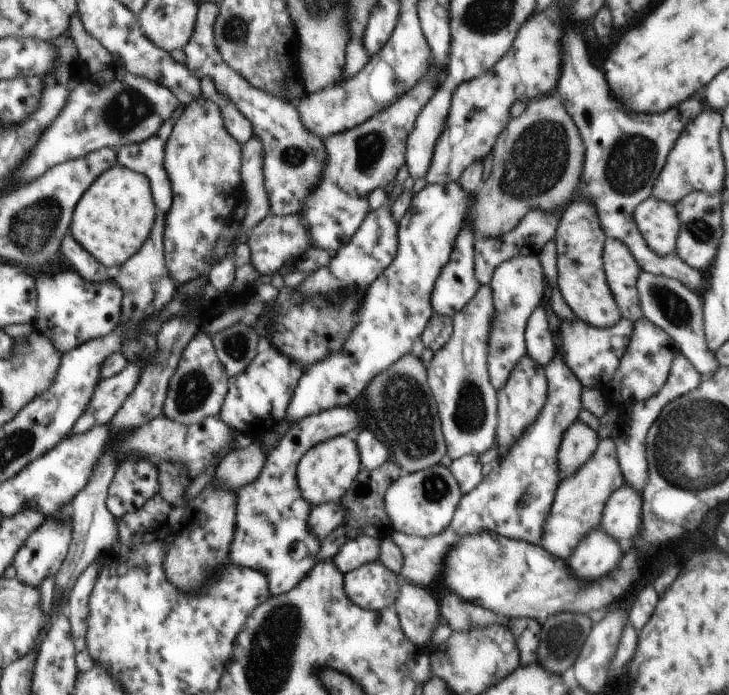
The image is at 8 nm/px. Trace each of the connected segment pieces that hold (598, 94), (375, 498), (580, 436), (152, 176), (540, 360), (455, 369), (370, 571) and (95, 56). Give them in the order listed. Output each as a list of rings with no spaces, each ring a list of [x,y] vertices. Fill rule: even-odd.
[[[566,20],[566,40],[562,39],[562,68],[556,90],[562,104],[566,104],[568,116],[572,114],[572,120],[578,126],[586,148],[582,178],[575,189],[572,202],[578,200],[578,197],[588,200],[597,209],[599,226],[604,232],[604,237],[624,242],[638,262],[640,270],[678,280],[689,290],[698,290],[702,282],[701,272],[688,267],[675,252],[666,257],[654,255],[636,229],[632,214],[651,196],[652,188],[663,170],[668,154],[685,127],[706,107],[700,94],[682,102],[678,110],[654,114],[652,122],[650,116],[638,116],[644,118],[644,122],[636,126],[634,114],[626,110],[626,106],[620,106],[620,102],[608,94],[606,80],[602,72],[590,64],[588,46],[580,36],[578,24],[572,20]],[[634,132],[638,132],[636,138]]]
[[[391,459],[374,471],[362,470],[357,475],[351,488],[339,502],[347,512],[346,521],[322,540],[321,548],[317,555],[317,562],[333,560],[344,543],[361,535],[369,535],[382,540],[393,534],[394,529],[389,524],[389,519],[385,512],[384,498],[388,488],[398,478],[401,478],[402,474],[403,472],[399,464]]]
[[[576,420],[566,432],[558,452],[559,478],[566,479],[582,467],[597,450],[599,438],[591,427]]]
[[[185,106],[177,107],[173,114],[161,125],[156,135],[140,143],[122,146],[117,152],[117,165],[146,176],[155,210],[162,215],[170,211],[173,204],[171,181],[163,166],[165,145],[174,124],[183,114]]]
[[[540,306],[529,317],[525,329],[527,356],[538,365],[546,367],[557,354],[554,334],[551,332],[547,312]]]
[[[482,285],[470,303],[452,316],[452,335],[446,345],[435,353],[432,362],[428,364],[427,382],[437,405],[447,455],[452,460],[465,455],[480,455],[496,444],[497,391],[490,383],[487,372],[487,350],[494,312],[490,286]]]
[[[375,561],[343,576],[345,594],[360,608],[382,611],[393,607],[399,596],[398,576]]]
[[[76,13],[70,18],[68,32],[76,46],[79,58],[86,66],[90,66],[90,72],[102,72],[107,69],[106,66],[112,65],[112,56],[110,52],[95,40],[83,28],[82,20]]]

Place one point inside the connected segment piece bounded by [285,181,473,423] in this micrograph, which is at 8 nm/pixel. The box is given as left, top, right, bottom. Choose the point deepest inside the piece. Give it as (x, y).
(395, 310)

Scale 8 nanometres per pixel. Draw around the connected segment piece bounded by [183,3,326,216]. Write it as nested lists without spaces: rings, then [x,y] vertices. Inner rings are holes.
[[[218,3],[198,4],[194,33],[183,49],[186,55],[185,66],[198,79],[208,78],[214,84],[214,89],[217,89],[218,95],[231,101],[250,122],[253,137],[263,147],[263,176],[270,213],[277,216],[296,215],[321,180],[326,165],[324,139],[313,136],[303,128],[296,104],[253,88],[224,62],[215,44],[213,32],[218,14]]]

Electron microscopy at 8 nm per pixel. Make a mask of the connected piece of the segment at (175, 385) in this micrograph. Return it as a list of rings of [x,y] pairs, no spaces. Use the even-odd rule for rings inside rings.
[[[202,331],[196,334],[183,350],[178,368],[170,378],[163,412],[170,420],[184,426],[200,424],[209,416],[219,416],[228,392],[229,374],[218,359],[211,337]]]

